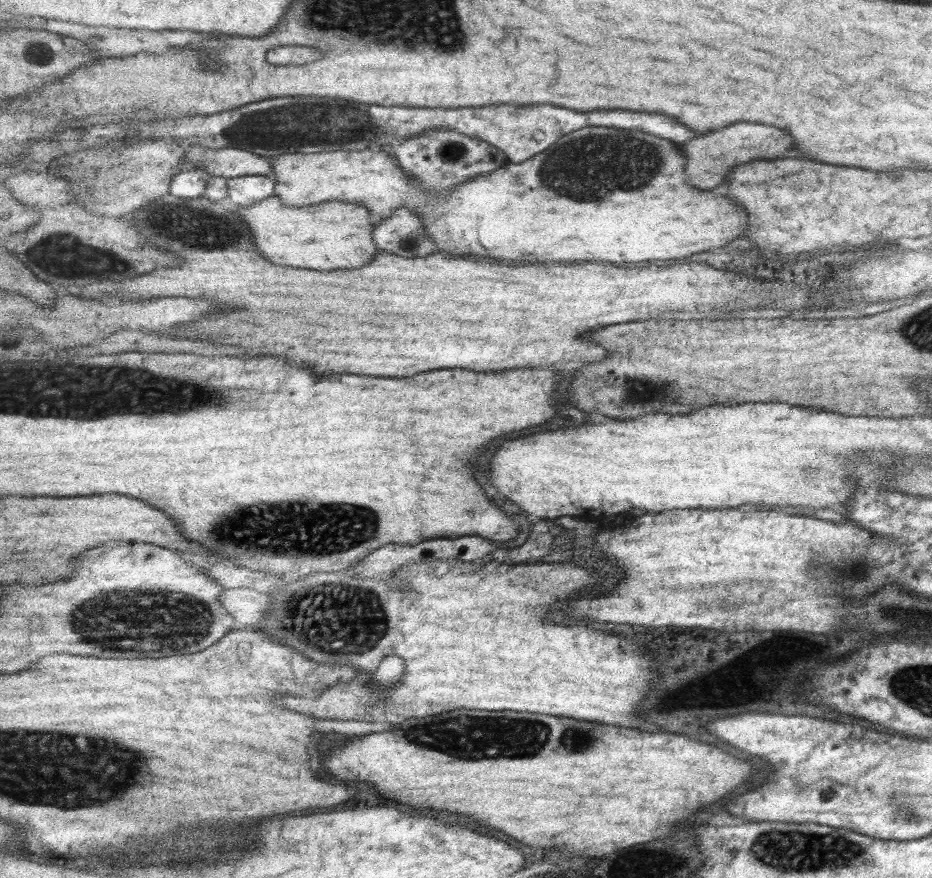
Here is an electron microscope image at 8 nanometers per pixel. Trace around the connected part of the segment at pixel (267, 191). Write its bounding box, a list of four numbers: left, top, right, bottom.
[228,175,275,206]

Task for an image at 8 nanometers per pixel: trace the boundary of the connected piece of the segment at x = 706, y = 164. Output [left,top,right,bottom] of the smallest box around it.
[683,122,793,190]

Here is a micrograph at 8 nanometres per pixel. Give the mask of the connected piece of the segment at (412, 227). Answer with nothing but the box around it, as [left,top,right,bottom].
[374,208,437,258]

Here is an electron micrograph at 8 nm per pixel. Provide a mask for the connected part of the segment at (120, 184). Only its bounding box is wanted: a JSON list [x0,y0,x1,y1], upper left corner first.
[45,140,187,216]

